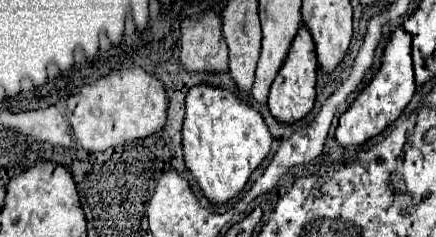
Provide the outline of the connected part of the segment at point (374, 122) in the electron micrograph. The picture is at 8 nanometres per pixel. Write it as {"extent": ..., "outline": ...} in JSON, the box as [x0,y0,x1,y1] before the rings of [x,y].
{"extent":[337,28,415,146],"outline":[[[397,28],[391,34],[391,40],[383,54],[383,64],[369,86],[359,94],[359,98],[351,104],[351,108],[339,118],[337,126],[337,142],[347,146],[359,146],[371,140],[373,136],[381,134],[389,124],[393,124],[411,102],[415,94],[415,80],[413,80],[413,62],[411,62],[411,40],[403,28]]]}

